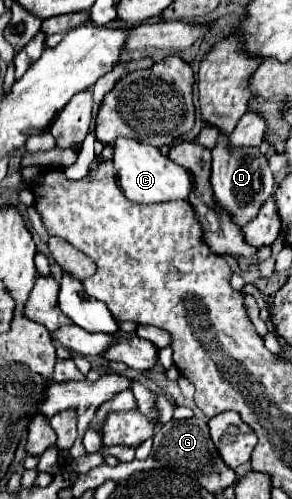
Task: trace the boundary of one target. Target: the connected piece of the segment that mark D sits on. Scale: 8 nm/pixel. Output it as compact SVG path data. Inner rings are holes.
M220 135L218 145L212 151L210 185L214 191L214 201L220 207L220 211L230 215L230 219L238 227L244 227L258 215L264 201L274 195L274 177L268 167L268 159L260 153L260 149L238 149L238 153L230 153L226 141L228 137Z

